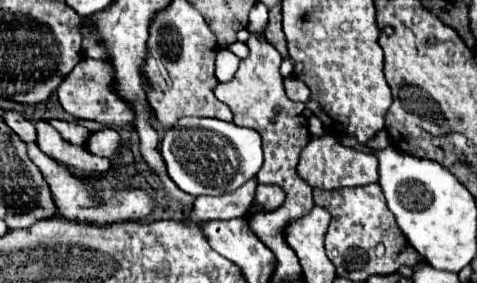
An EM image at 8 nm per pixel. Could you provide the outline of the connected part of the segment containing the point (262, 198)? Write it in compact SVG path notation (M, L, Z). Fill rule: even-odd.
M259 184L257 192L255 192L255 200L257 204L261 204L265 210L275 210L285 202L285 190L277 188L275 184L267 186L267 184Z

